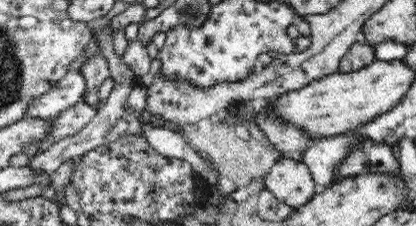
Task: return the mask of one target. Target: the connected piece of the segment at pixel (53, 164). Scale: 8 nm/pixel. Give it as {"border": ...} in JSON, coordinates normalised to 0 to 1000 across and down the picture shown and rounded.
{"border":[[[248,119],[245,133],[231,150],[231,177],[236,177],[236,212],[240,212],[240,243],[250,248],[260,274],[260,305],[264,341],[276,358],[272,403],[262,416],[257,451],[233,496],[226,500],[224,531],[192,575],[180,602],[154,611],[132,628],[127,646],[118,650],[118,664],[94,677],[89,690],[75,695],[67,735],[77,752],[91,752],[91,761],[111,761],[113,770],[127,770],[156,708],[166,699],[185,699],[233,646],[257,642],[272,619],[281,619],[286,602],[296,593],[322,593],[325,602],[344,597],[344,562],[339,562],[332,527],[332,504],[313,509],[308,491],[300,491],[300,465],[305,465],[308,429],[325,376],[341,358],[320,310],[310,305],[310,292],[296,274],[293,252],[286,252],[276,235],[274,212],[274,164],[267,159],[269,124]]]}

